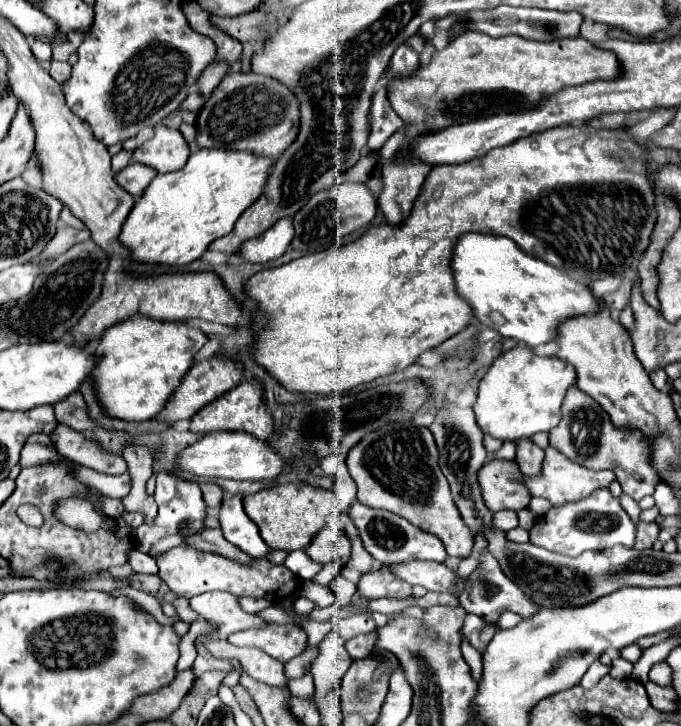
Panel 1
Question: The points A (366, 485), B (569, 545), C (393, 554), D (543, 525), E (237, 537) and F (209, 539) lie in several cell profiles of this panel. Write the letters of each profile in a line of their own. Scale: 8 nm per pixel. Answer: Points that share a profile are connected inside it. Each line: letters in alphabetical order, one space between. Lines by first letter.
A
B D
C
E
F

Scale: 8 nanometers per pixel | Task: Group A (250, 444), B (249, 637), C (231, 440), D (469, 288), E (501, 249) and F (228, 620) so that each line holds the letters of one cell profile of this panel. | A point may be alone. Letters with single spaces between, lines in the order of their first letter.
A C
B
D E
F

